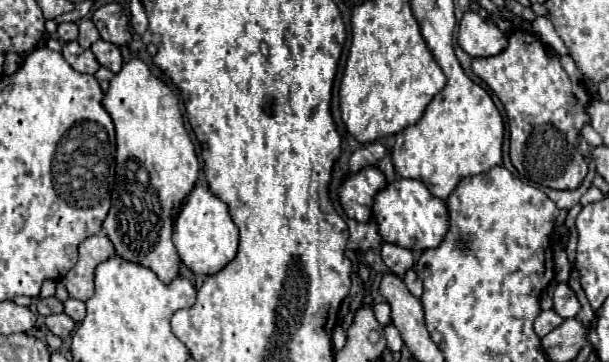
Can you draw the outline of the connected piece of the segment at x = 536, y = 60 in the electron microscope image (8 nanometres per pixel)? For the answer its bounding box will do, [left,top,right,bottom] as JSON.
[472,30,590,190]

